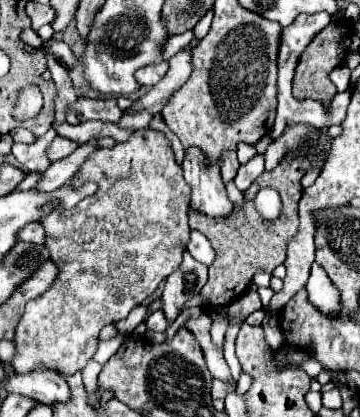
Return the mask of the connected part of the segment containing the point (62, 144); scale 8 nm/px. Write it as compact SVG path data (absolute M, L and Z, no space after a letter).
M57 135L55 137L55 152L57 152L57 154L49 154L49 158L51 158L51 162L55 162L57 158L65 158L65 156L69 156L75 148L77 148L75 142L71 142L68 138L63 138Z

